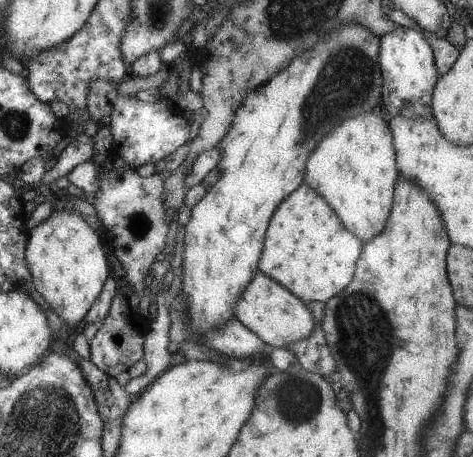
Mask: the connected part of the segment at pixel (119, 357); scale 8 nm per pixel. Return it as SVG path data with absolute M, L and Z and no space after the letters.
M128 281L120 291L118 297L111 298L102 325L89 341L89 354L87 355L94 366L114 379L122 371L126 372L135 361L142 359L144 336L152 321L150 317L144 318L136 312L139 299L131 290Z

